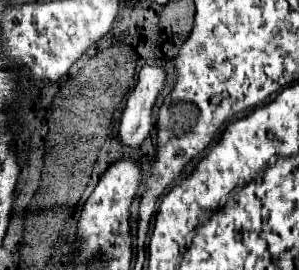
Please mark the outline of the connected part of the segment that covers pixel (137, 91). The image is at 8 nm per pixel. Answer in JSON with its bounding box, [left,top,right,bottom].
[118,66,166,148]

